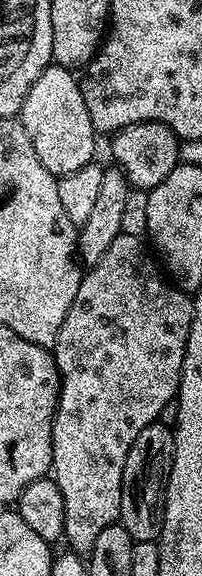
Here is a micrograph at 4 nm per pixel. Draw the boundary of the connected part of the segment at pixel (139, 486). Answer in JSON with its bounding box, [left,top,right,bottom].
[120,423,174,541]

